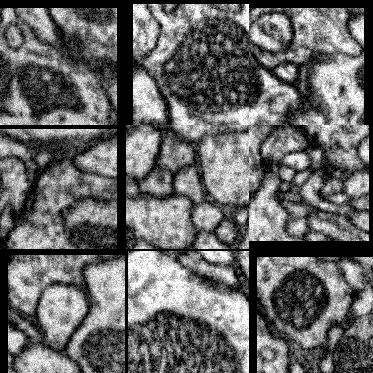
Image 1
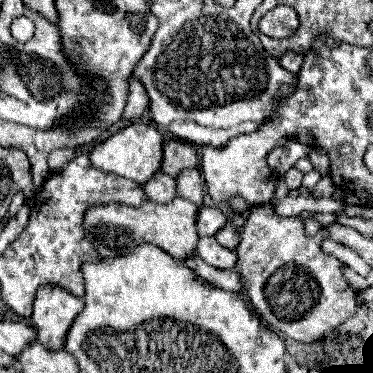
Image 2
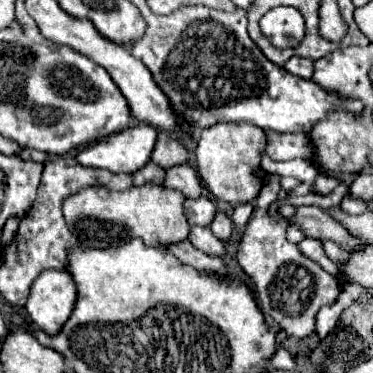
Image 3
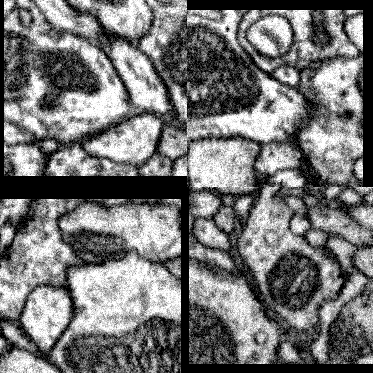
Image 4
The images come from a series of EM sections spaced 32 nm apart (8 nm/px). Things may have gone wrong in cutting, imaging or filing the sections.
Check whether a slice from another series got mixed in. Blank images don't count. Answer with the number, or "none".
none

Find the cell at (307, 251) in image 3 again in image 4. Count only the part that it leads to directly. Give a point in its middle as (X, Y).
(315, 237)

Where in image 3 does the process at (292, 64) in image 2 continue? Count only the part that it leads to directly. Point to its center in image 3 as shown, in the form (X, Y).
(300, 67)

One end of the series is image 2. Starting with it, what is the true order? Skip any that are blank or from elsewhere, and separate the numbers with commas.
2, 1, 4, 3

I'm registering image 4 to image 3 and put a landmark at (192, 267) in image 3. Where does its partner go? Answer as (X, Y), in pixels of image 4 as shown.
(194, 257)

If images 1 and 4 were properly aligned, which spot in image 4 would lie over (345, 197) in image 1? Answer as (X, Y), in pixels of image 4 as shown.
(352, 195)

